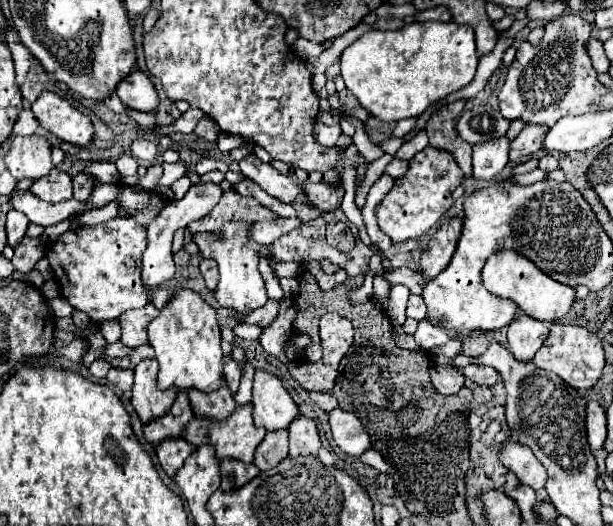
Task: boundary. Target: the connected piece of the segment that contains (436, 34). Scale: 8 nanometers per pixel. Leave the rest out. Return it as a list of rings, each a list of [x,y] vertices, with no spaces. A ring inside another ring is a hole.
[[[413,22],[399,30],[371,30],[341,54],[341,76],[371,116],[397,122],[419,116],[429,104],[465,88],[477,70],[475,32],[457,22]]]

